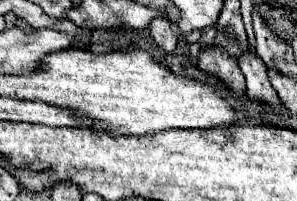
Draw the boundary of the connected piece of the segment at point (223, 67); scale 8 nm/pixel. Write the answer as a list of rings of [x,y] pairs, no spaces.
[[[217,46],[203,48],[199,52],[197,66],[201,70],[221,78],[237,94],[241,94],[245,90],[245,78],[243,78],[243,72],[239,70],[239,64],[237,64],[235,56],[229,56],[229,52],[225,52],[223,48],[217,48]]]

